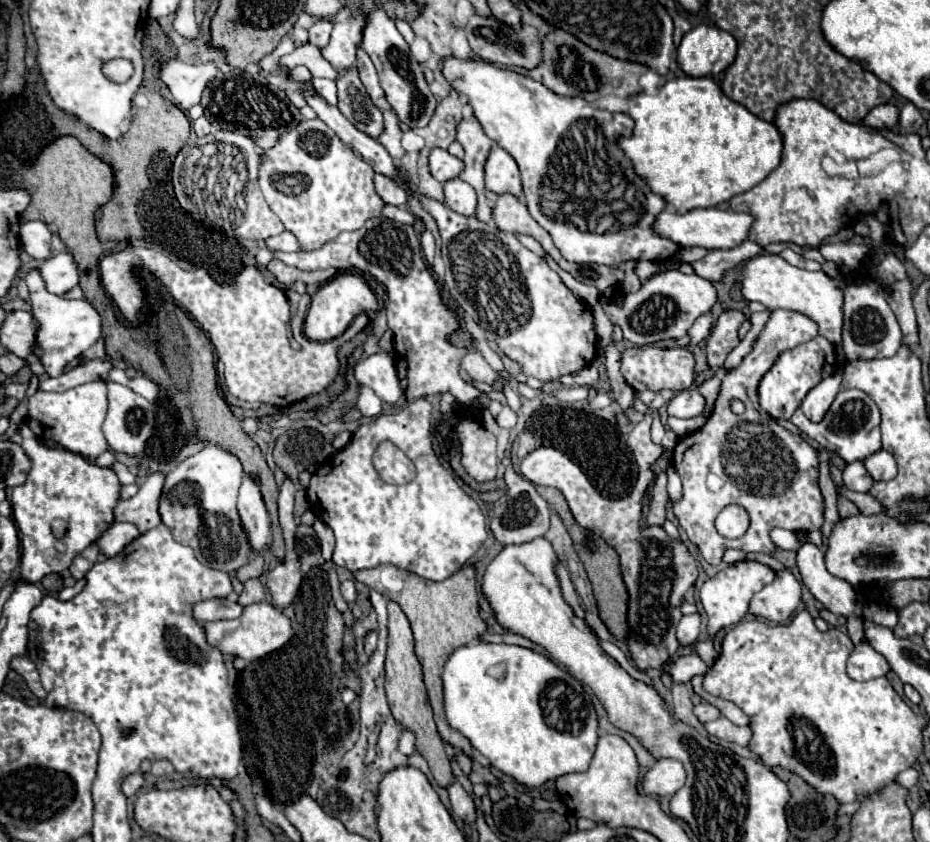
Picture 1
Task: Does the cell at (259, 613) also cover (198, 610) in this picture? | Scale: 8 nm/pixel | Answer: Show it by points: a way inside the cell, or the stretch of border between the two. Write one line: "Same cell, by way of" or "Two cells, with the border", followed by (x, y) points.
Two cells, with the border (203, 624), (210, 623), (213, 621), (237, 619), (237, 617), (240, 617), (243, 614), (244, 607)

